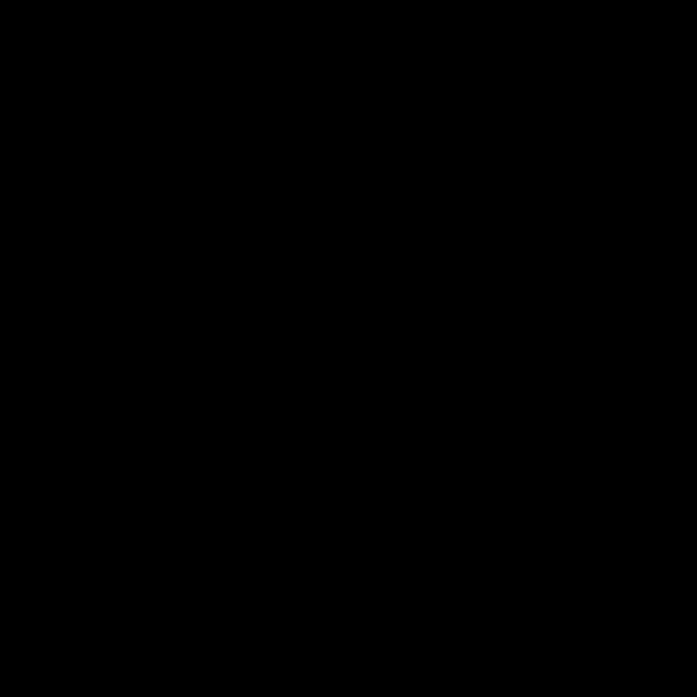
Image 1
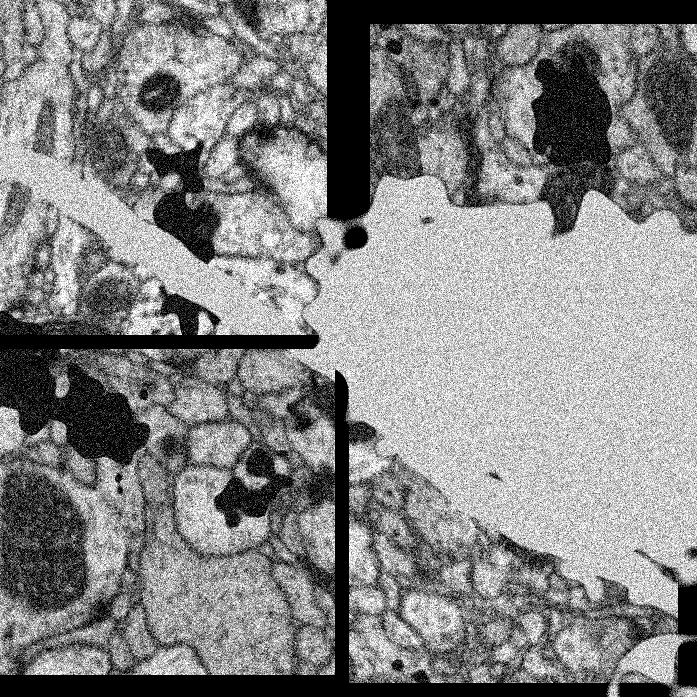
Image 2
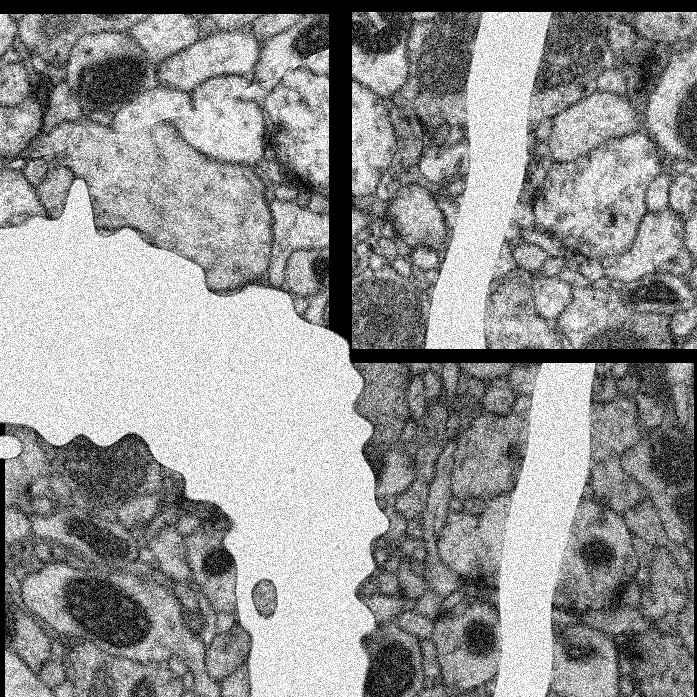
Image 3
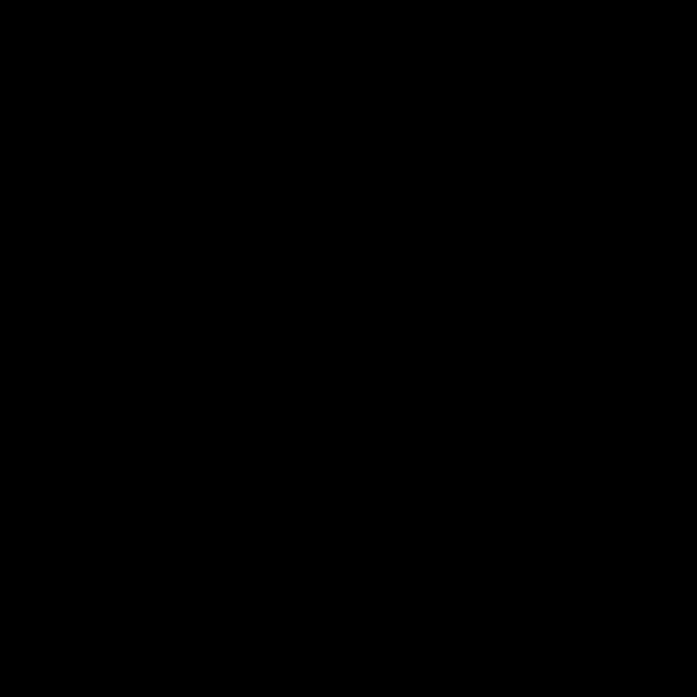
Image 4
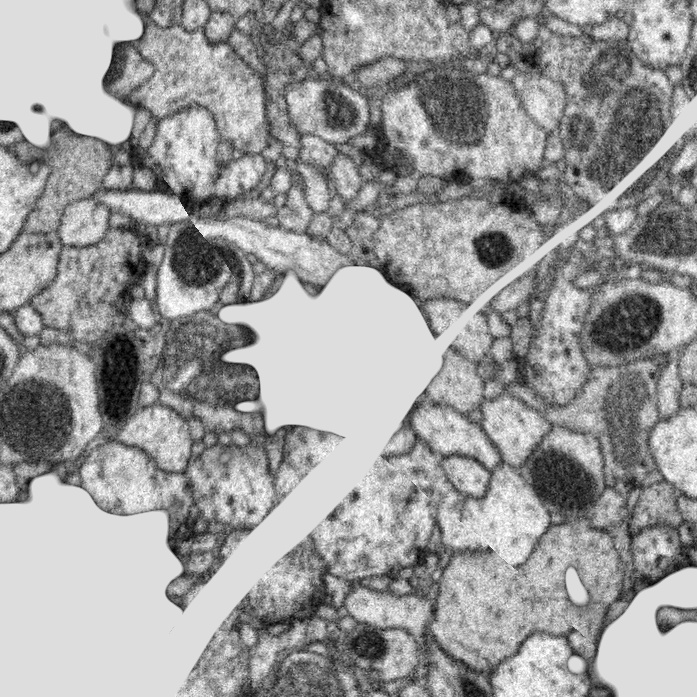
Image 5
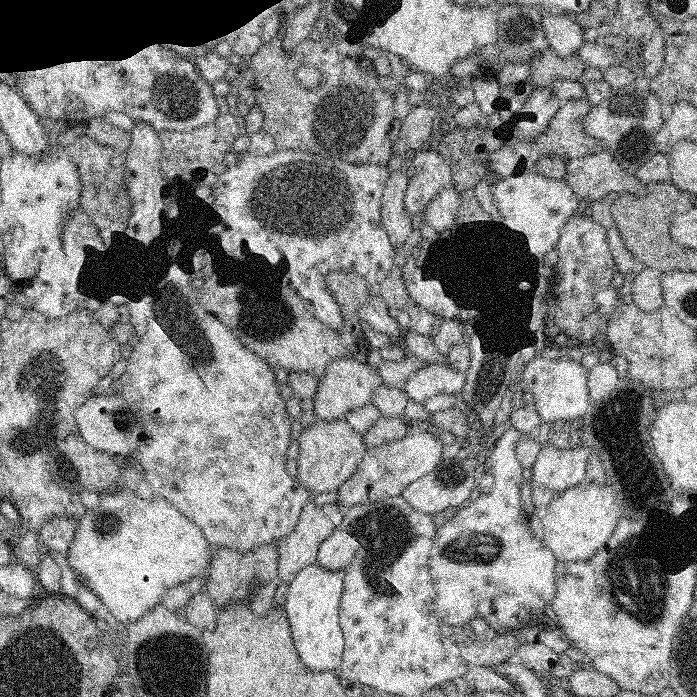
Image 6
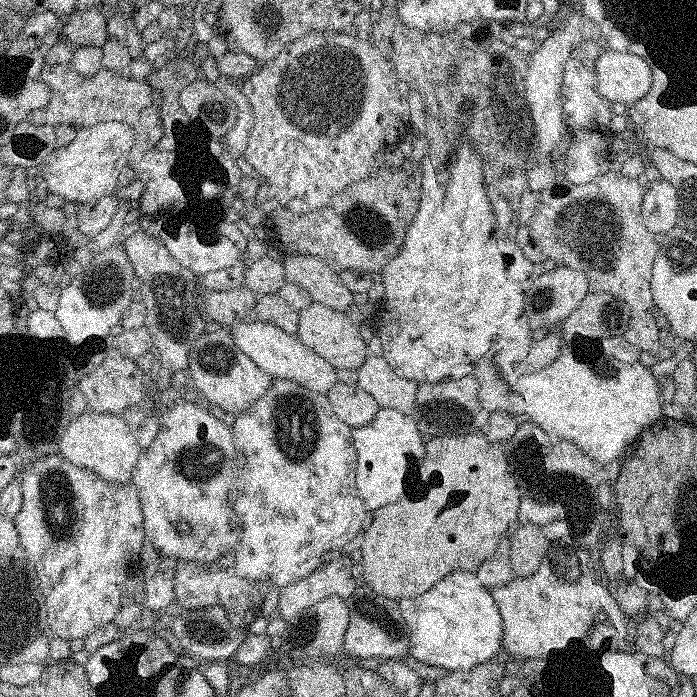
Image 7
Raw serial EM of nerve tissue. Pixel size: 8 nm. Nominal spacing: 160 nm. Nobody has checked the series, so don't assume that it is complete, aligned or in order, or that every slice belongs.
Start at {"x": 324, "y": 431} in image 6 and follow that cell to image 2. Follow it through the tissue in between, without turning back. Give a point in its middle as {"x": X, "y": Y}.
{"x": 265, "y": 371}

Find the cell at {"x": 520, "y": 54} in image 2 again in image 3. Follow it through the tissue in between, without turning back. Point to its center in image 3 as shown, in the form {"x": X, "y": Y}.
{"x": 498, "y": 398}

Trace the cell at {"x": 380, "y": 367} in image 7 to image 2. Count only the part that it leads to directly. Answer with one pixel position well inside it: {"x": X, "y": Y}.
{"x": 199, "y": 403}

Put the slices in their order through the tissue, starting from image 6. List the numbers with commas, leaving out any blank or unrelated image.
6, 7, 5, 3, 2

